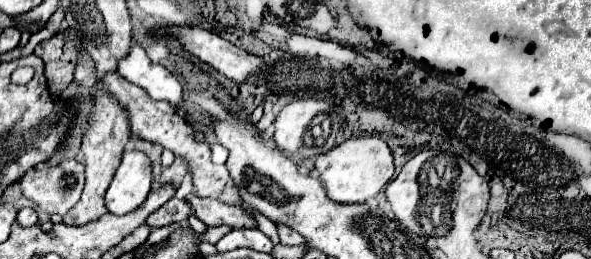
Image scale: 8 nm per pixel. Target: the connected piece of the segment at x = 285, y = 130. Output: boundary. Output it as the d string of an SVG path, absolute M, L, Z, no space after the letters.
M299 99L285 105L275 119L275 143L277 149L291 155L303 147L303 135L317 113L333 113L325 101Z

